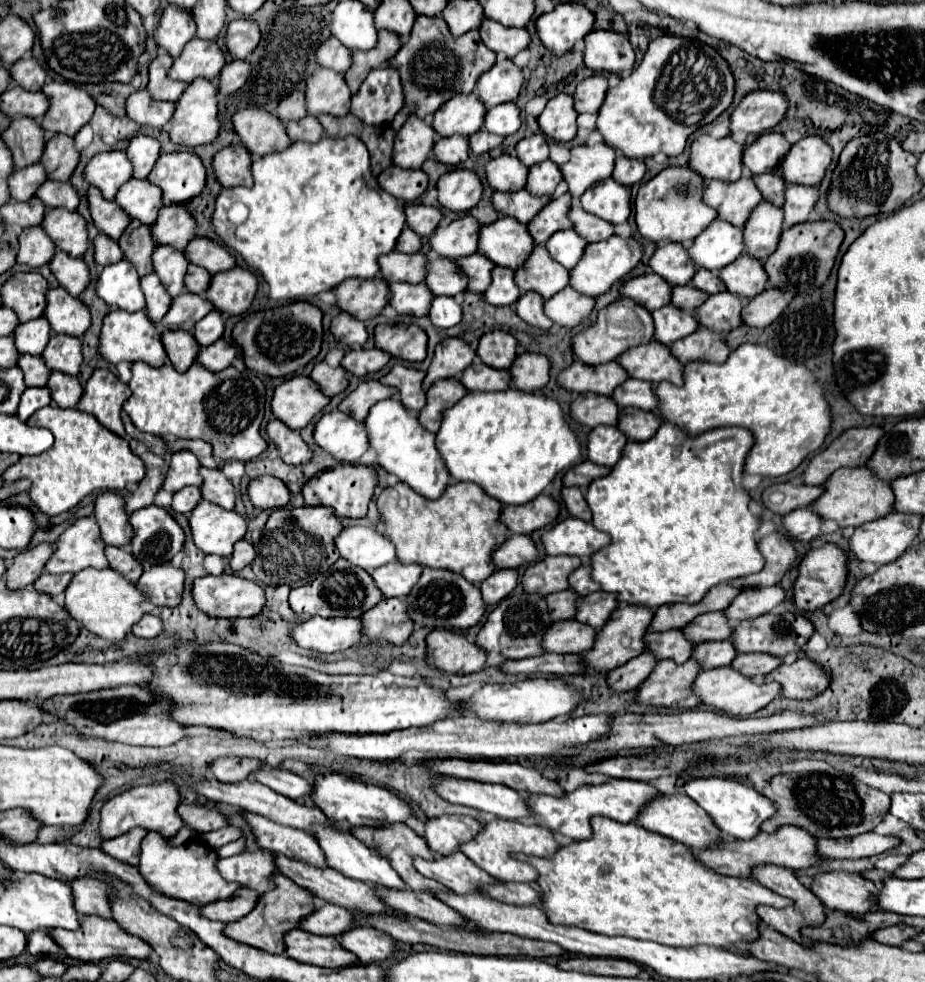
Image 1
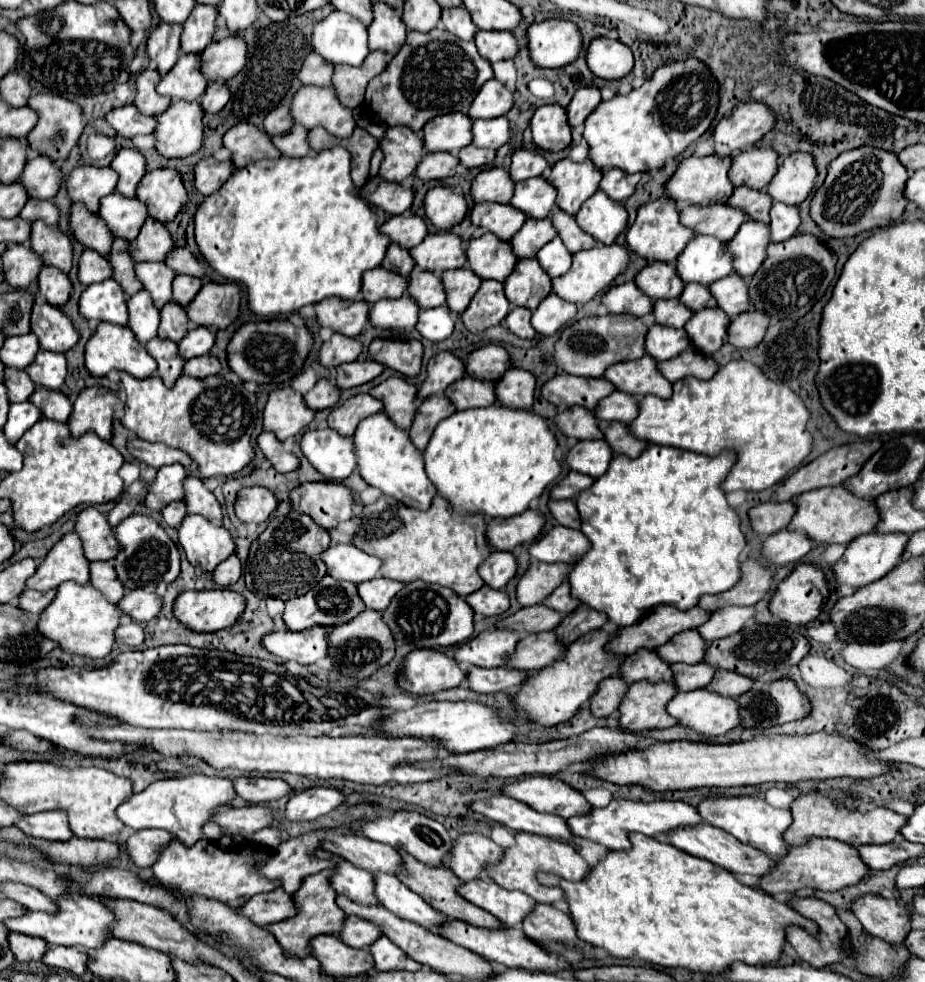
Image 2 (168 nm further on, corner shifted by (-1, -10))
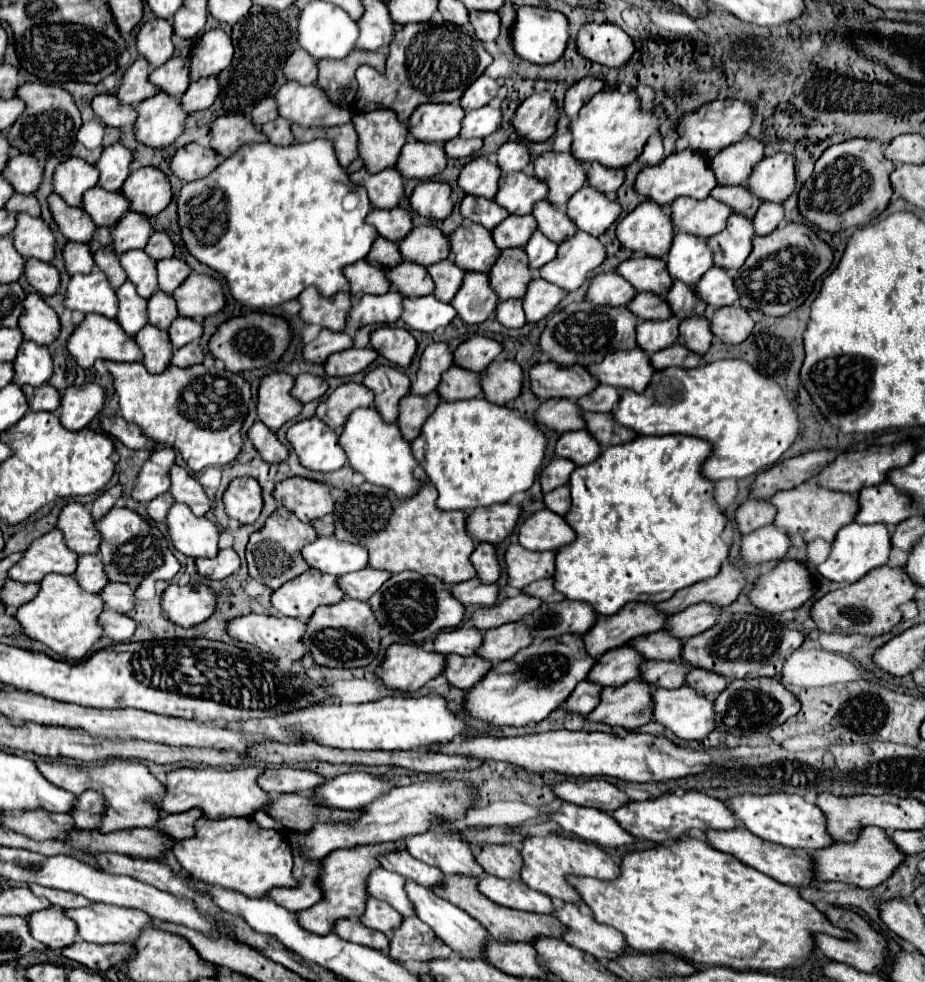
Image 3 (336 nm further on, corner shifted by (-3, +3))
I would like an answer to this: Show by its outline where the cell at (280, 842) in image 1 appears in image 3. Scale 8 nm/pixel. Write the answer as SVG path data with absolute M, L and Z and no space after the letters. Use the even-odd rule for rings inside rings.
M377 869L367 879L367 891L371 897L387 901L403 917L415 915L415 907L409 901L407 891L405 891L405 877L391 873L391 871L385 871L385 869Z

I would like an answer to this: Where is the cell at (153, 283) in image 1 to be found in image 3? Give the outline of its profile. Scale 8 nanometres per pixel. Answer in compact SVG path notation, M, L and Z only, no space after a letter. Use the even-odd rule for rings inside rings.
M125 281L117 289L117 299L119 299L119 313L117 313L117 323L121 329L131 337L135 335L141 327L147 325L147 315L145 315L145 303L139 295L133 283Z

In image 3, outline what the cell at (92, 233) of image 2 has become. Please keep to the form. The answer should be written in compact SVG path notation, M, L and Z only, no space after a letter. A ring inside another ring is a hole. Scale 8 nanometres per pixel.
M51 193L47 197L49 203L49 211L53 215L53 221L57 223L61 235L69 241L77 241L77 243L87 243L93 237L95 225L91 223L91 219L87 219L85 211L81 211L81 207L69 207L65 205L65 201L61 201L59 195Z

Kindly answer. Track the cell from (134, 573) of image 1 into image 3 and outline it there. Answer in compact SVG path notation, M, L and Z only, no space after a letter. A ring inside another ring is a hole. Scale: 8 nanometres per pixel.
M81 555L77 559L77 569L73 573L77 583L87 591L87 593L99 593L101 587L107 585L105 573L101 571L101 559L99 555Z

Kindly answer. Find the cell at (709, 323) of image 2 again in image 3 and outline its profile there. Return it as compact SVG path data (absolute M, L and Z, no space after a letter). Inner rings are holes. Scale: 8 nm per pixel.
M697 317L697 319L685 319L681 321L679 327L679 343L683 347L687 347L689 351L697 353L697 355L705 355L709 351L711 345L711 335L709 335L709 321L705 317Z

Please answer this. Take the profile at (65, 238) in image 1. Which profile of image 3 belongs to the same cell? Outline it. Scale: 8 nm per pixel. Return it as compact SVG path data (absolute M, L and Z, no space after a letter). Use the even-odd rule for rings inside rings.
M17 215L17 225L11 233L15 249L27 259L35 257L39 261L51 261L53 259L53 247L55 237L51 229L43 223L39 217L31 215Z

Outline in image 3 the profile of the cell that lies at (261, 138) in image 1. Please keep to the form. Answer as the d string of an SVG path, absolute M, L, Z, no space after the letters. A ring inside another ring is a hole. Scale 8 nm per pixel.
M223 115L217 117L211 125L211 149L219 157L233 155L243 143L261 143L265 135L259 133L249 119L241 115Z

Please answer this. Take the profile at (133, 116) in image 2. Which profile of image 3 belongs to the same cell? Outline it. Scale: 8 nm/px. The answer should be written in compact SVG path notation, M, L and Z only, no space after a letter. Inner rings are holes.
M97 95L91 101L91 107L95 115L109 127L123 127L135 123L135 107L125 107L123 103L117 103L115 95Z

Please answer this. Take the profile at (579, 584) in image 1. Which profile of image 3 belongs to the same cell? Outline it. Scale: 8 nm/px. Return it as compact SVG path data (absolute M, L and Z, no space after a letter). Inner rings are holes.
M539 579L539 581L533 581L529 583L523 593L531 595L531 597L537 597L541 601L549 601L549 603L555 603L555 601L563 601L563 595L553 587L553 579Z

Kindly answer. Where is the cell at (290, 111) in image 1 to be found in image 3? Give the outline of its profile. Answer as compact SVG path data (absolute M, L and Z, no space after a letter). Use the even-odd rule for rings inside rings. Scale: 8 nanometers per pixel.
M273 97L261 99L261 103L257 103L257 107L251 111L251 121L257 129L259 129L259 125L265 125L277 117L279 117L279 113L277 113L277 103Z

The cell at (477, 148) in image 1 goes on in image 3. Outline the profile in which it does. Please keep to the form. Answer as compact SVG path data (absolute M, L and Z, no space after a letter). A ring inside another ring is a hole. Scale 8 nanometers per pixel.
M455 137L455 139L445 143L445 153L451 159L461 159L461 157L469 157L469 155L477 153L481 147L483 147L483 139L461 139L461 137Z

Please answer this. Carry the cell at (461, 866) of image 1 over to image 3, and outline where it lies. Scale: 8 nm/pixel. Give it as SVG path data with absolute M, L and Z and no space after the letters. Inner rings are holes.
M485 875L479 881L479 891L491 901L495 901L497 905L503 905L509 909L545 913L545 915L555 913L555 905L551 897L545 897L543 893L529 889L523 881L509 881L509 879L497 879L497 877Z

